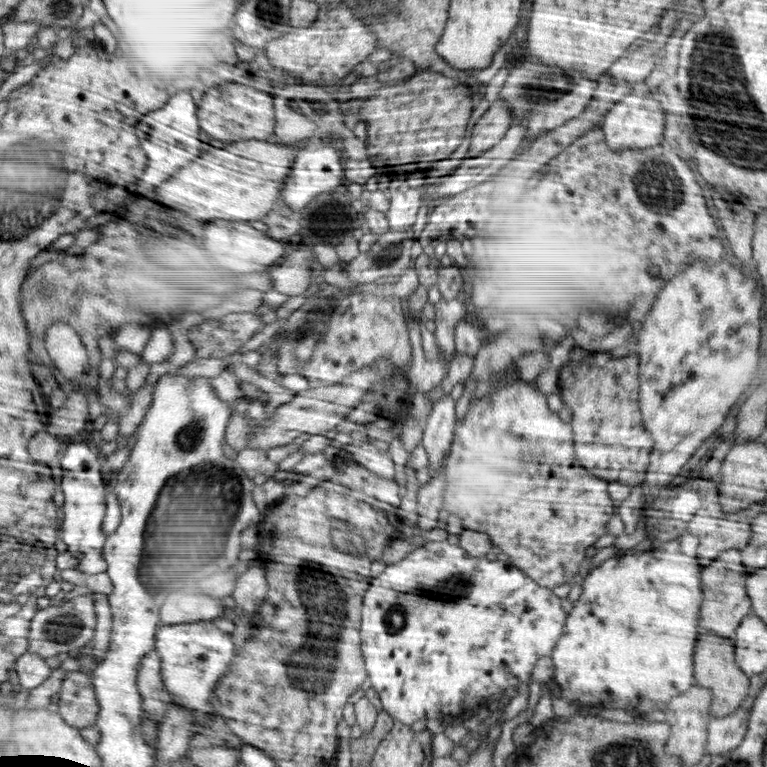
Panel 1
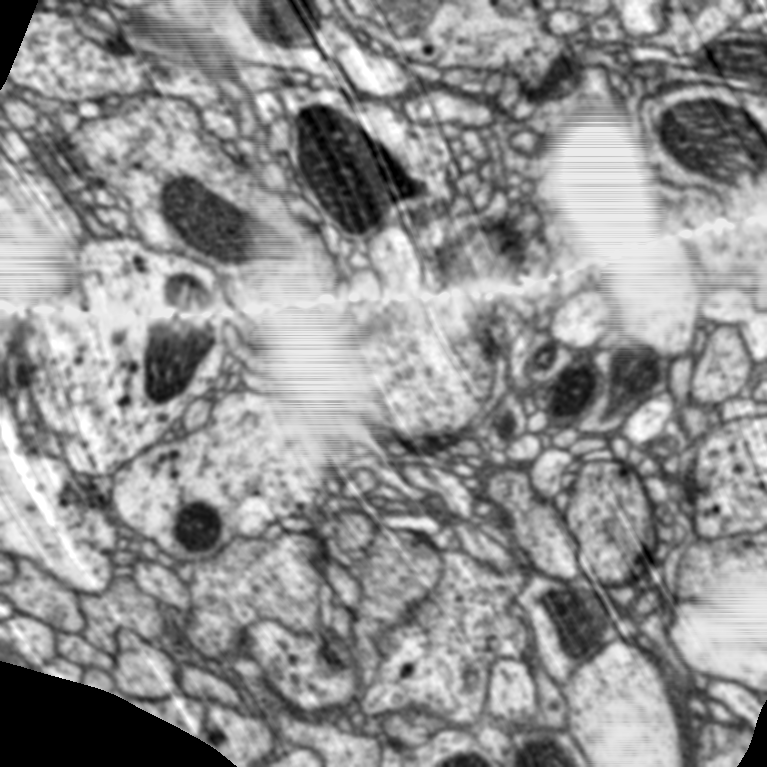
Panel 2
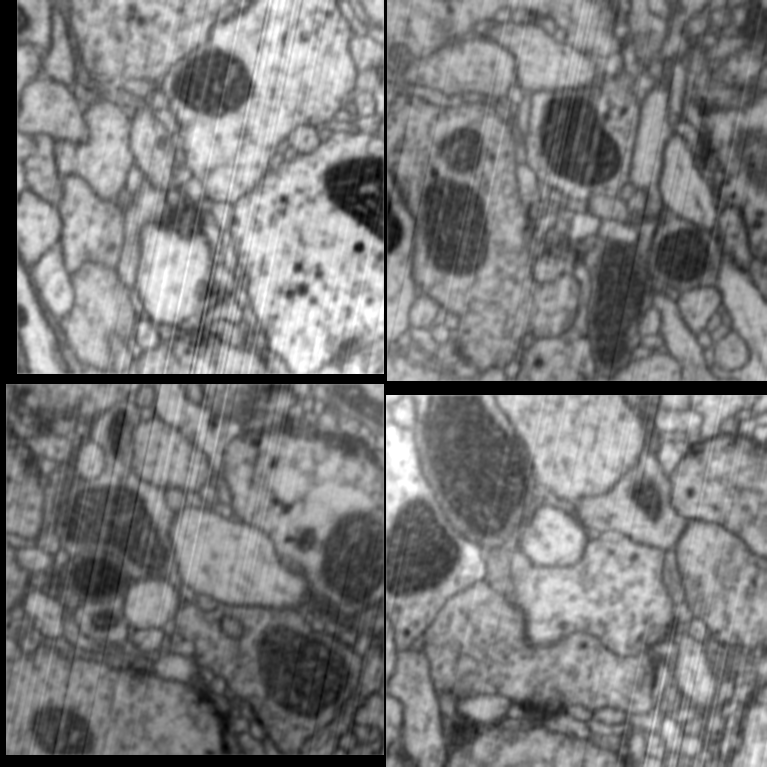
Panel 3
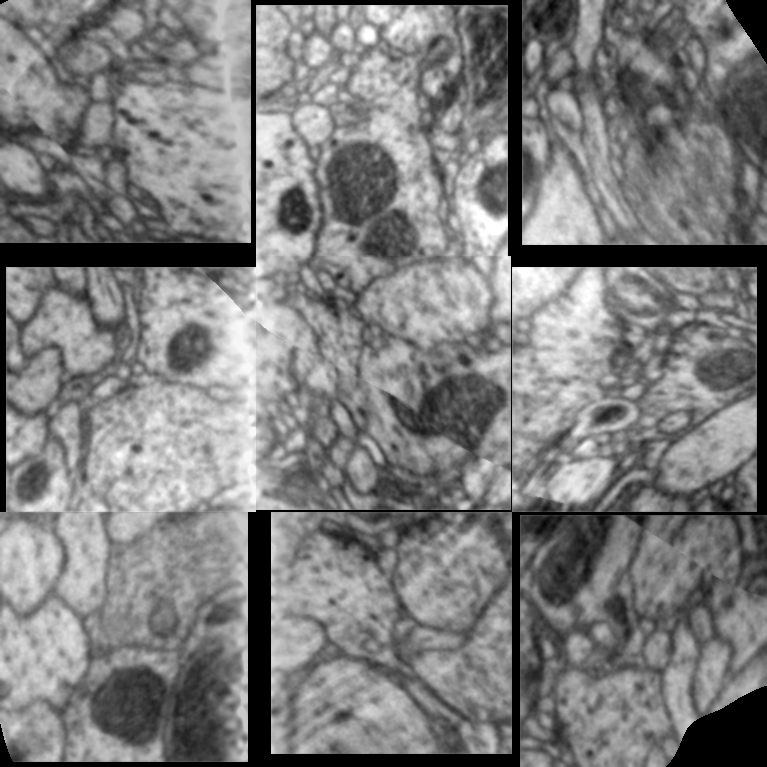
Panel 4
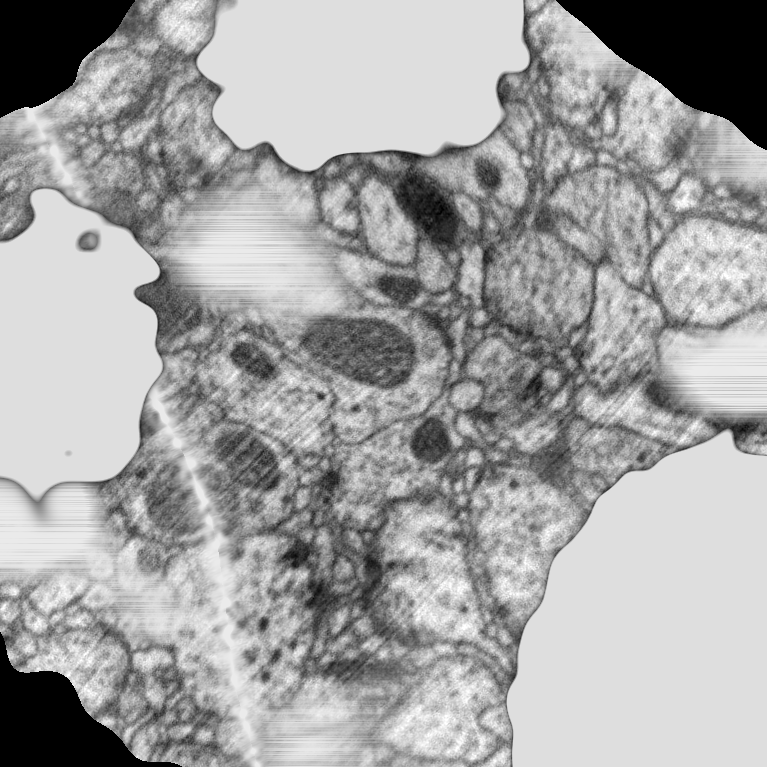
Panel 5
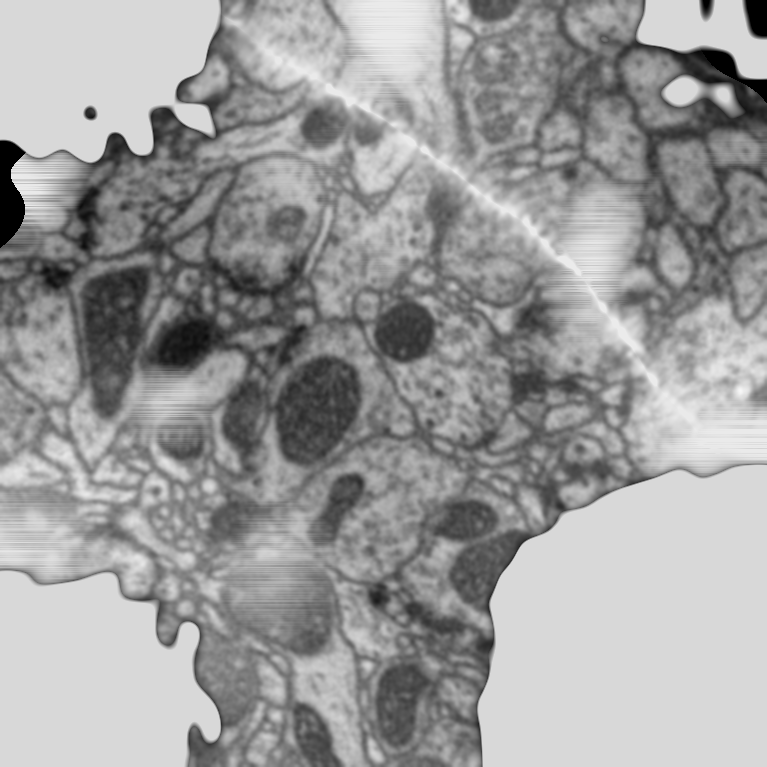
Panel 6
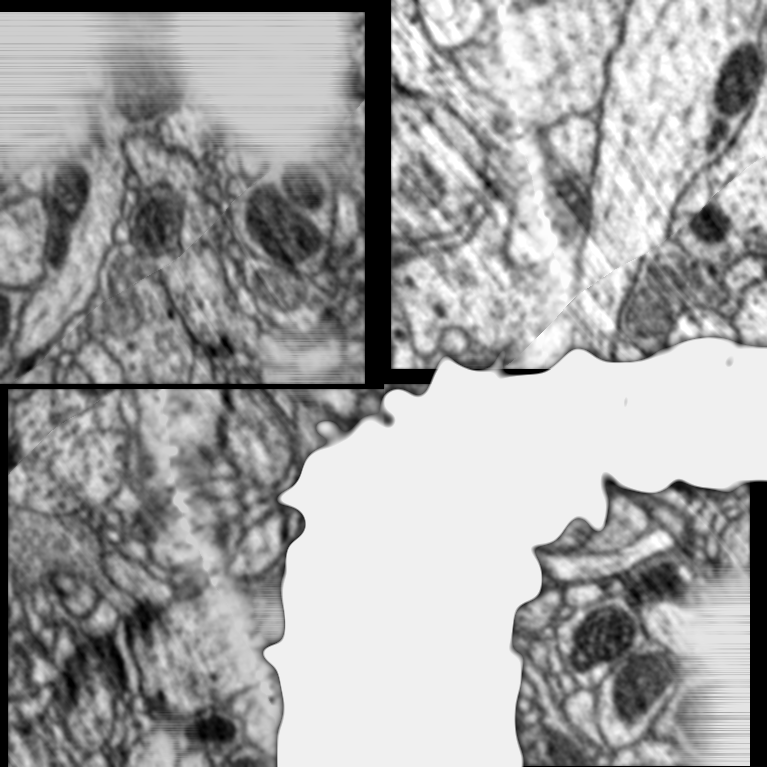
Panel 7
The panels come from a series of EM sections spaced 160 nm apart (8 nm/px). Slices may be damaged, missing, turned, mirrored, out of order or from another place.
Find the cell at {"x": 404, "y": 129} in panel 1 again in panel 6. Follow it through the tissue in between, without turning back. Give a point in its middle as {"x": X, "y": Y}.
{"x": 242, "y": 106}

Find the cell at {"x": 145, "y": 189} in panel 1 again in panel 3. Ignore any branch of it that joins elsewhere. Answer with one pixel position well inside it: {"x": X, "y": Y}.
{"x": 210, "y": 434}

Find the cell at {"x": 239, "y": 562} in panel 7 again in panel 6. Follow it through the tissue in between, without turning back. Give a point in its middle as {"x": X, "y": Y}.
{"x": 673, "y": 263}

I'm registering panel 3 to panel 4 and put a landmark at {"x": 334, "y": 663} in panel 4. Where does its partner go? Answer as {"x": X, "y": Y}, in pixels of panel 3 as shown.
{"x": 595, "y": 511}

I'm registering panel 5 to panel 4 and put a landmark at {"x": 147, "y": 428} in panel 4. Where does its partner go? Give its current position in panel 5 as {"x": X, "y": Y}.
{"x": 538, "y": 591}

